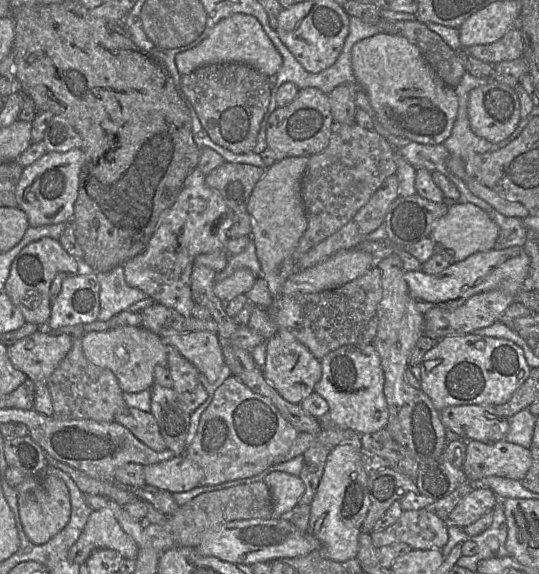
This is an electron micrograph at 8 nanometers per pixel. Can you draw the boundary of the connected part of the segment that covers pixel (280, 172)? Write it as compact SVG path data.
M289 157L276 161L256 183L247 204L253 226L251 240L261 265L261 278L268 286L273 301L285 281L296 271L294 251L307 228L307 217L301 195L301 180L309 157Z

